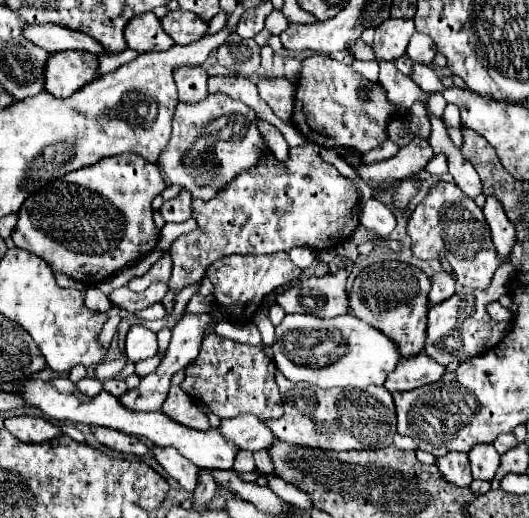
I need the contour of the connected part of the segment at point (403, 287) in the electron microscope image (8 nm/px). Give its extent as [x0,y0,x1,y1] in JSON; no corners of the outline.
[349,261,429,359]

